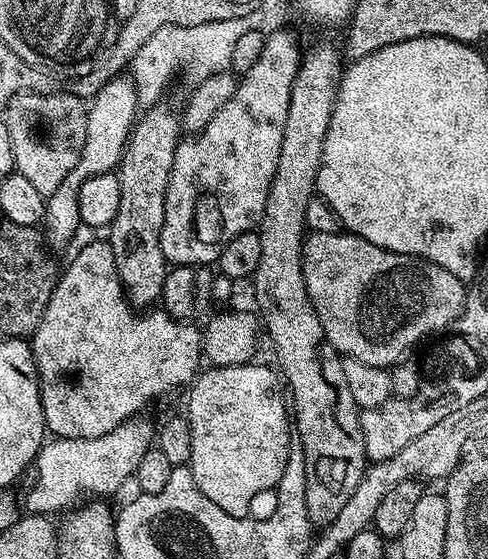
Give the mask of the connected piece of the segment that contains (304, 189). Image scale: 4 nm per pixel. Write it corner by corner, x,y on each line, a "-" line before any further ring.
318,44
302,57
296,80
292,82
288,118
284,121
284,142
280,142
280,162
276,162
276,174
272,178
272,186
268,186
264,214
256,229
260,238
260,266
256,266
252,277
254,300
258,303
260,320
264,325
265,335
267,332
274,343
274,352
278,355
277,367
292,397
292,420
296,425
296,438
302,443
306,463
306,509
311,525
318,530
329,526
336,519
336,514
340,514
340,509
346,505
348,498
352,498
356,486
360,486
360,478
368,467
362,417
356,398
352,398
348,391
348,381
344,378
342,369
343,357
339,356
338,351
328,342
324,326
320,326
320,318
308,298
302,273
302,241
307,231
306,210
308,202
316,196
324,138
330,125
330,115
334,109
338,82
342,79
343,71
343,57
339,49
334,49
330,44

